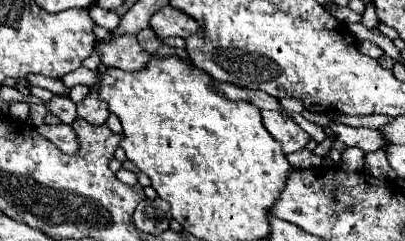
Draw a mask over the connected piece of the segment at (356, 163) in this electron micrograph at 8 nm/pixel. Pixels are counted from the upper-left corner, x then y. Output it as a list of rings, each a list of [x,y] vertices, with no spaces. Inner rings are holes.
[[[346,147],[342,151],[342,161],[346,163],[342,169],[350,172],[360,172],[364,166],[365,153],[358,147]]]

